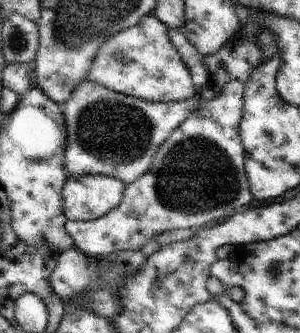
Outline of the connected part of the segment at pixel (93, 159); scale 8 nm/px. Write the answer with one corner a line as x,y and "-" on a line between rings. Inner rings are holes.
94,81
82,82
62,106
67,128
67,152
65,154
67,175
69,177
108,175
129,185
149,169
159,146
166,142
170,134
188,118
192,111
199,107
200,103
201,98
198,96
181,103
150,102
116,92

